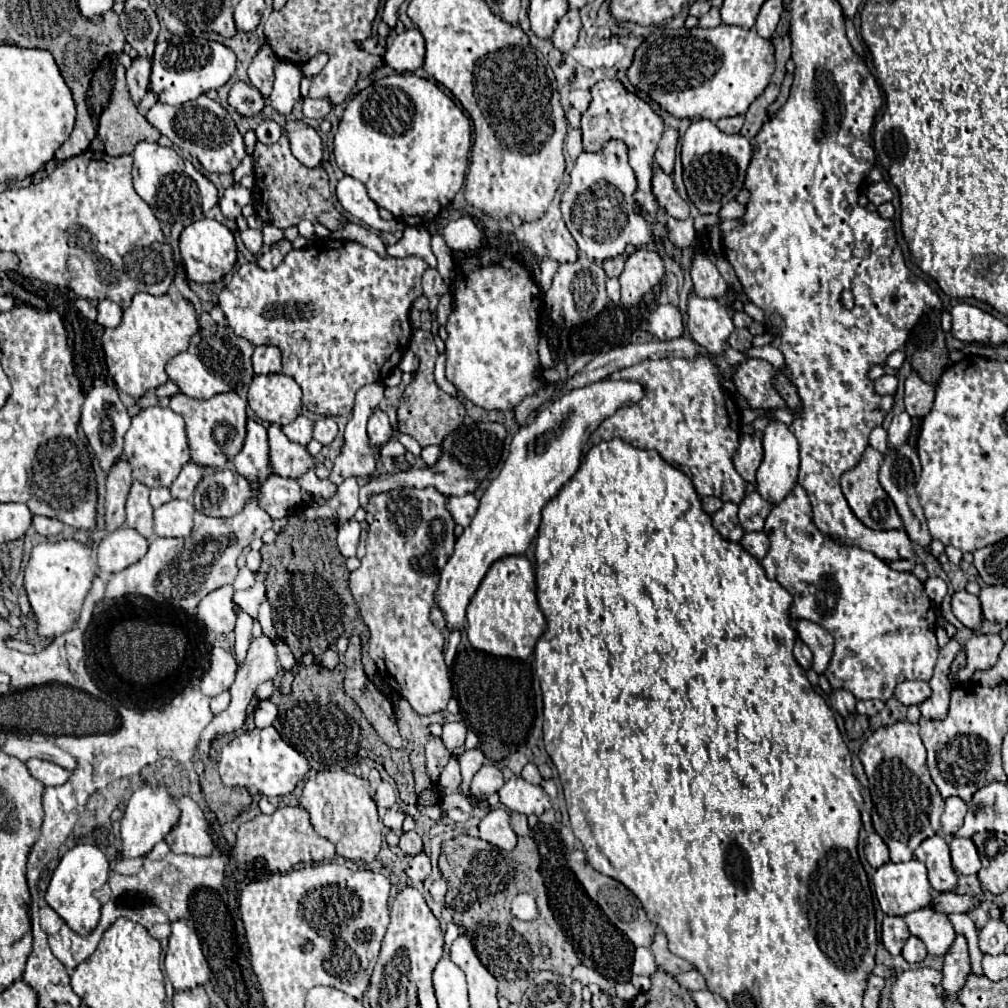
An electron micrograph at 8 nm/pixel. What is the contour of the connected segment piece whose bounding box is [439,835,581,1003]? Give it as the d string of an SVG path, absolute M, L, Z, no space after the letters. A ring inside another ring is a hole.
M461 835L443 843L439 859L439 869L449 885L445 907L451 909L453 921L465 927L465 931L473 937L479 959L499 981L497 995L509 999L511 1003L521 1003L527 985L539 971L547 969L557 975L571 975L573 967L581 963L549 907L539 863L539 851L531 837L521 837L513 851L501 851L483 839ZM519 893L531 893L535 897L541 911L537 921L525 923L511 915L511 901ZM541 943L551 947L549 957L539 953Z

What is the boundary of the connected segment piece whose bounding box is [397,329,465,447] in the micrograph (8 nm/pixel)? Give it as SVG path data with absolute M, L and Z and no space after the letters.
M415 329L409 344L411 349L421 359L421 365L417 369L417 373L413 375L411 385L405 389L399 411L397 411L397 419L399 419L399 429L407 435L411 435L413 439L417 439L421 443L421 447L427 445L441 445L445 437L449 437L457 427L461 427L463 419L465 419L465 407L459 399L449 397L445 391L441 391L433 379L433 367L435 367L435 359L437 359L437 349L435 343L431 339L429 331L423 329Z

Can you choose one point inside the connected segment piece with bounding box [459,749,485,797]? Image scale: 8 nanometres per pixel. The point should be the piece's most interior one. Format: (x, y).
(472, 761)

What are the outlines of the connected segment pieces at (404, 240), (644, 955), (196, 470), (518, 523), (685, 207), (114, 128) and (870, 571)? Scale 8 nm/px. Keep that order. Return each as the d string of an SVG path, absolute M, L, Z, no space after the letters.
M405 227L403 237L395 245L387 245L387 255L403 258L420 256L433 268L437 267L437 259L429 247L429 231L425 227Z
M639 947L635 951L635 961L633 961L633 975L645 975L645 977L651 977L655 971L657 971L657 963L653 959L653 953L645 947Z
M187 463L187 465L181 469L181 473L179 473L179 477L175 479L175 483L171 485L171 495L173 495L173 499L191 499L197 483L199 483L201 477L203 477L203 473L205 473L203 467L195 465L195 463Z
M601 379L555 399L551 407L543 409L533 423L523 425L515 433L503 469L479 499L479 509L475 517L457 539L455 553L441 573L437 607L445 613L447 627L451 631L466 628L467 605L481 585L487 569L501 557L523 555L527 551L541 525L541 509L579 471L589 435L617 409L635 405L643 397L645 387L637 381Z
M657 165L653 167L653 195L657 199L659 211L667 217L673 217L677 221L689 217L689 203L677 193L673 177L665 175Z
M117 65L117 71L115 71L115 85L113 85L111 101L109 101L107 109L99 117L99 131L97 131L97 135L99 135L99 139L105 145L105 153L111 155L111 157L119 157L119 155L131 153L139 141L155 143L161 137L161 133L131 103L129 91L127 91L127 85L125 85L125 69L121 65Z
M799 483L779 505L773 507L763 531L771 541L771 549L761 565L769 579L779 581L793 595L791 617L809 619L835 637L835 653L829 669L825 671L825 677L833 689L845 689L853 693L859 701L887 701L893 697L897 683L911 679L931 679L939 649L935 639L935 607L927 597L923 583L913 573L893 571L873 553L861 551L855 545L845 545L823 535L813 523L811 501L807 497L807 491Z

